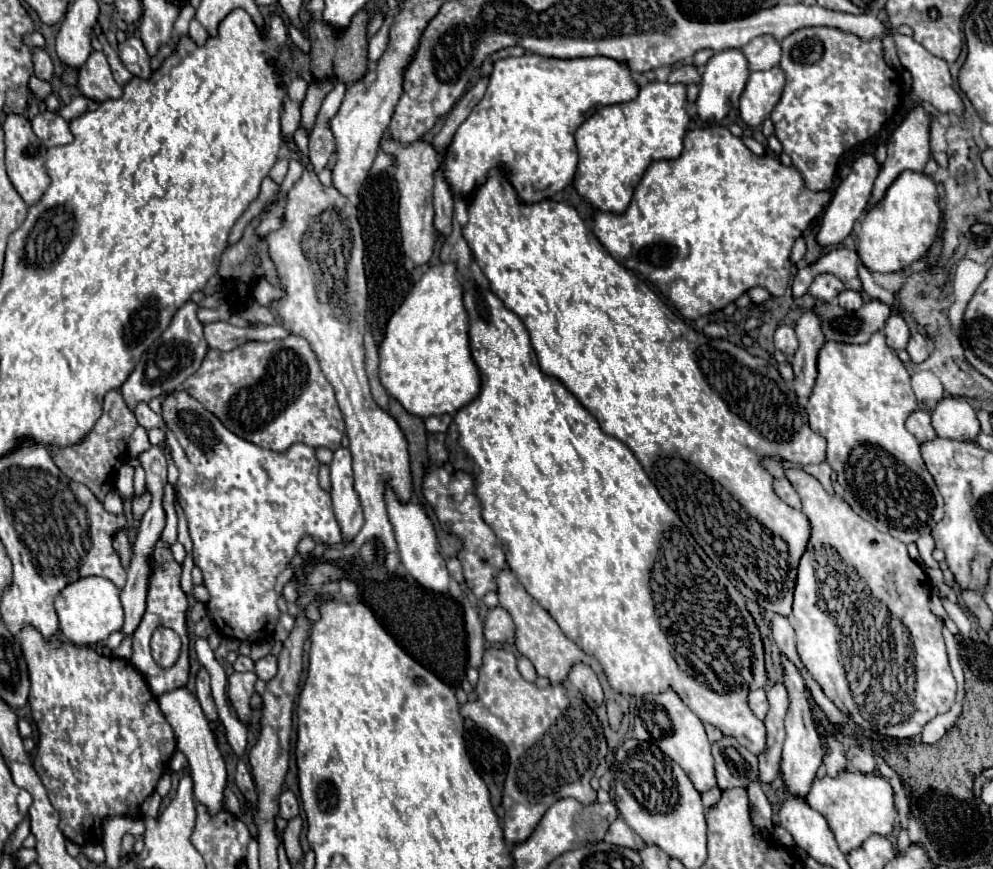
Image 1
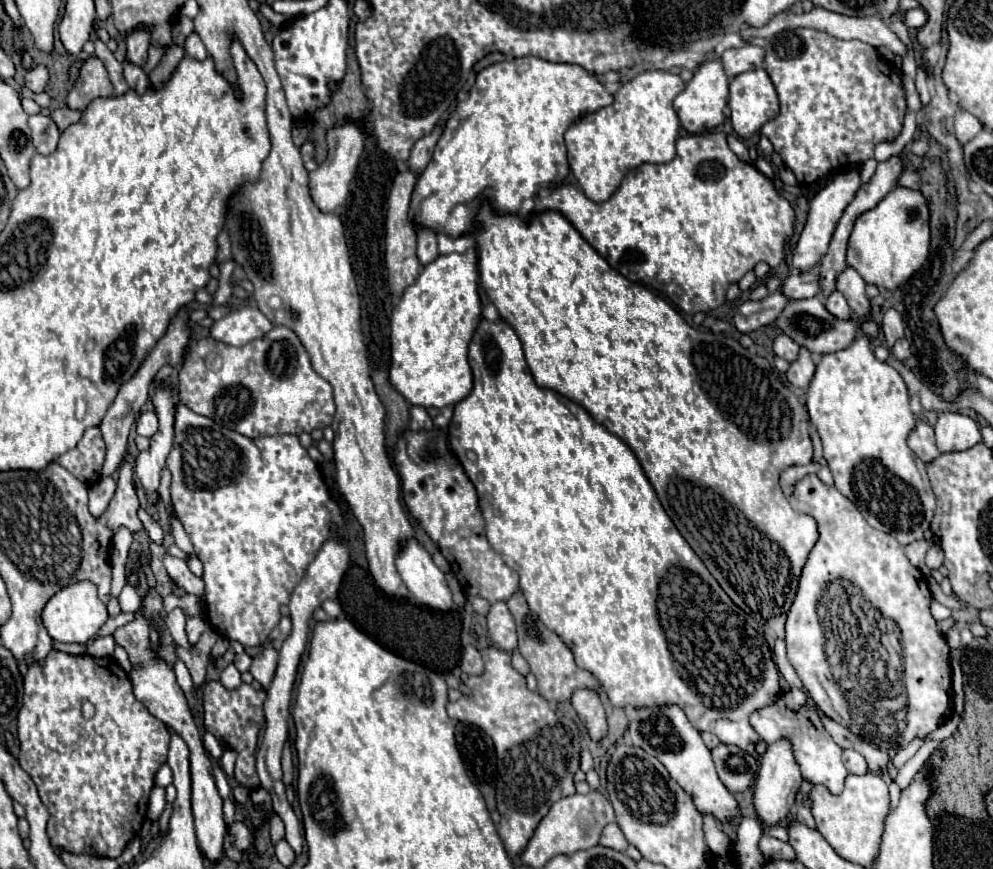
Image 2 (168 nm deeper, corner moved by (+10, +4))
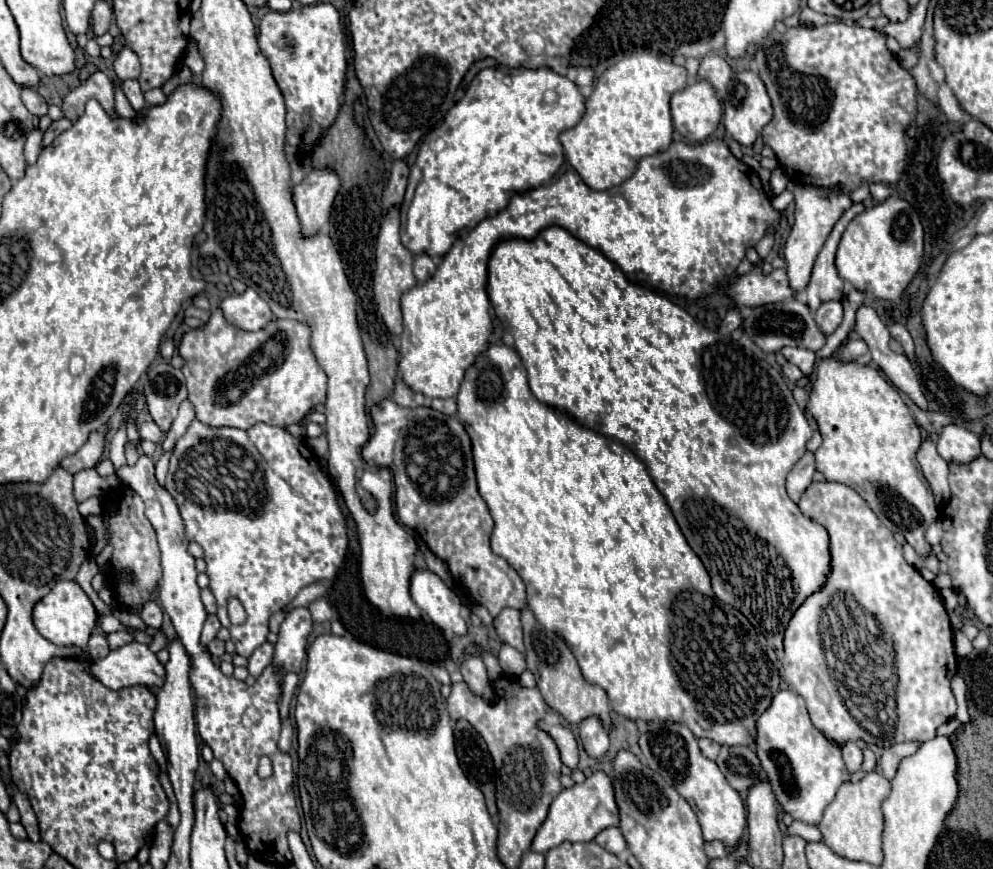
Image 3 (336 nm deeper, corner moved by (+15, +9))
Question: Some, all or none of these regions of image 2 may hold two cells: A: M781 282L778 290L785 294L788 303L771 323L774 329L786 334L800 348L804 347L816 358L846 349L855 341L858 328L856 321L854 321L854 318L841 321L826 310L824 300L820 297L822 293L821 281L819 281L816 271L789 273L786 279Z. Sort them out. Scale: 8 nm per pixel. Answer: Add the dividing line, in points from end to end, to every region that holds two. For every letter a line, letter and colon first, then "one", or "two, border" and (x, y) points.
A: two, border (819, 297), (817, 295), (788, 300)

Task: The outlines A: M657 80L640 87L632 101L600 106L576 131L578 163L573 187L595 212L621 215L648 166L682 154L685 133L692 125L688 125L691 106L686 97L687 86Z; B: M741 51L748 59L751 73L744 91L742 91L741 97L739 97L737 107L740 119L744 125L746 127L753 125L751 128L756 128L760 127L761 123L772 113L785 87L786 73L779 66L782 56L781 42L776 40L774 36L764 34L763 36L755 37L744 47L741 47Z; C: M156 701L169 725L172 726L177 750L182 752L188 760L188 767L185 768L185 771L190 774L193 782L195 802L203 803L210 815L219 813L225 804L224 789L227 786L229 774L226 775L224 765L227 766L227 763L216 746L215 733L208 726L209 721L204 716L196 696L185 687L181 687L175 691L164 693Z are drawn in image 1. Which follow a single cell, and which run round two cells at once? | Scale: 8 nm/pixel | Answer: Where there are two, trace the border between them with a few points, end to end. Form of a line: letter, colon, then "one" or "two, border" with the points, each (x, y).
A: one
B: two, border (778, 66), (774, 65), (765, 70), (751, 71)
C: one

